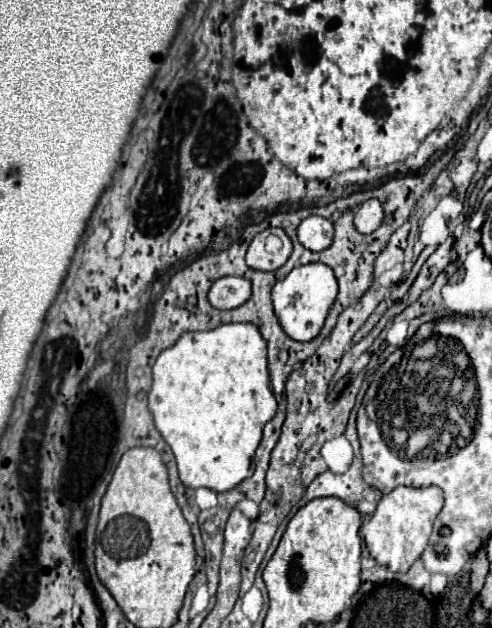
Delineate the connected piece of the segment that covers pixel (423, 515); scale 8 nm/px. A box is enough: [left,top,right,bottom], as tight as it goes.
[362,486,444,572]

